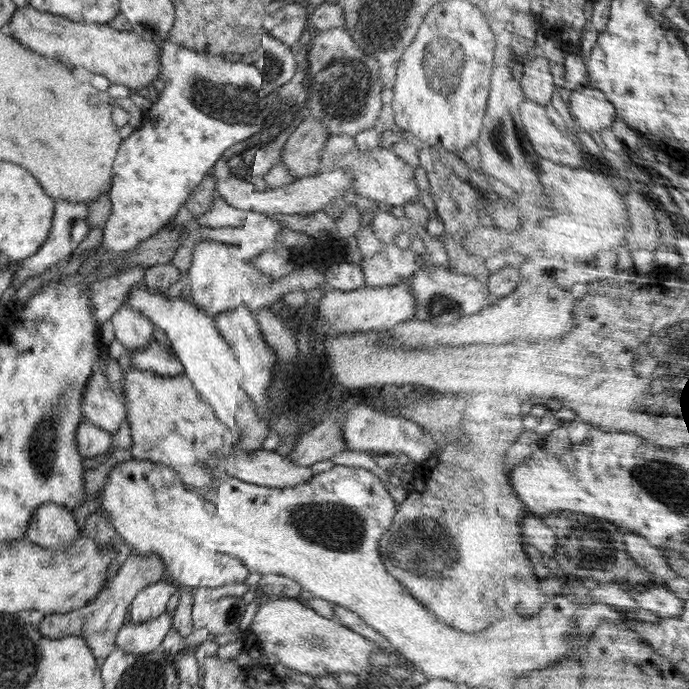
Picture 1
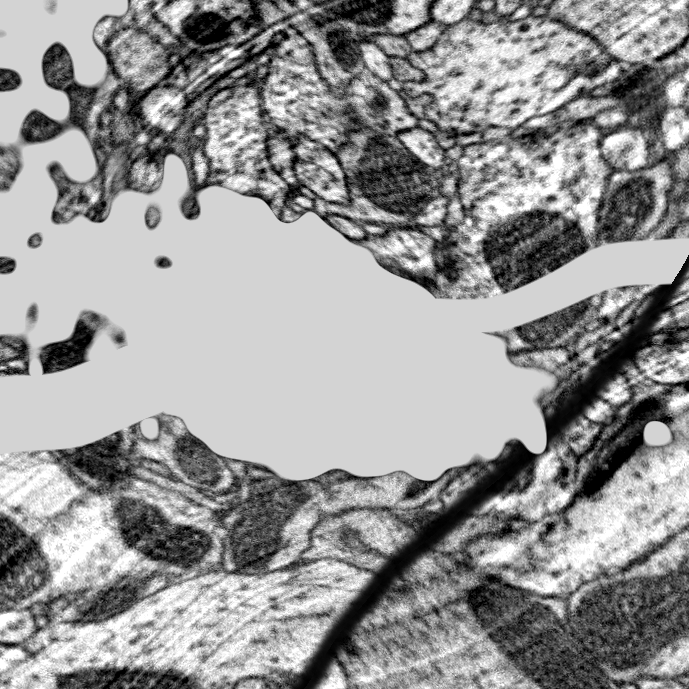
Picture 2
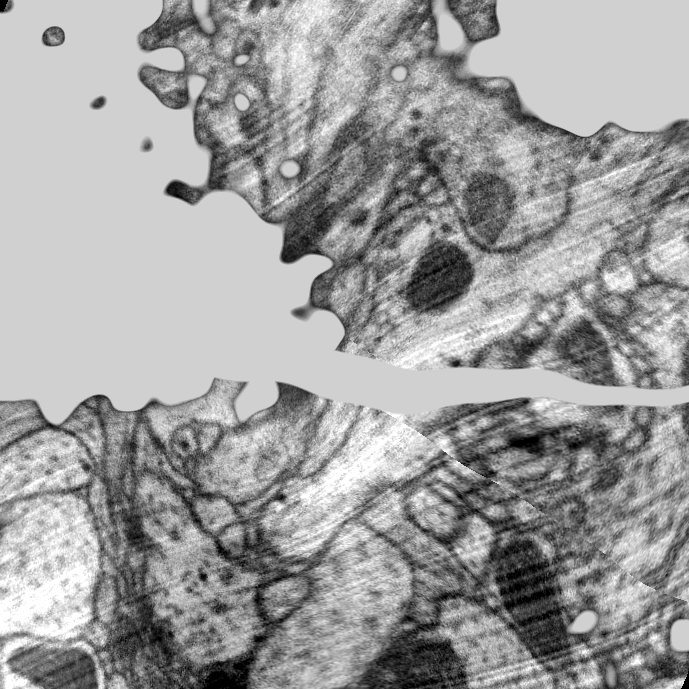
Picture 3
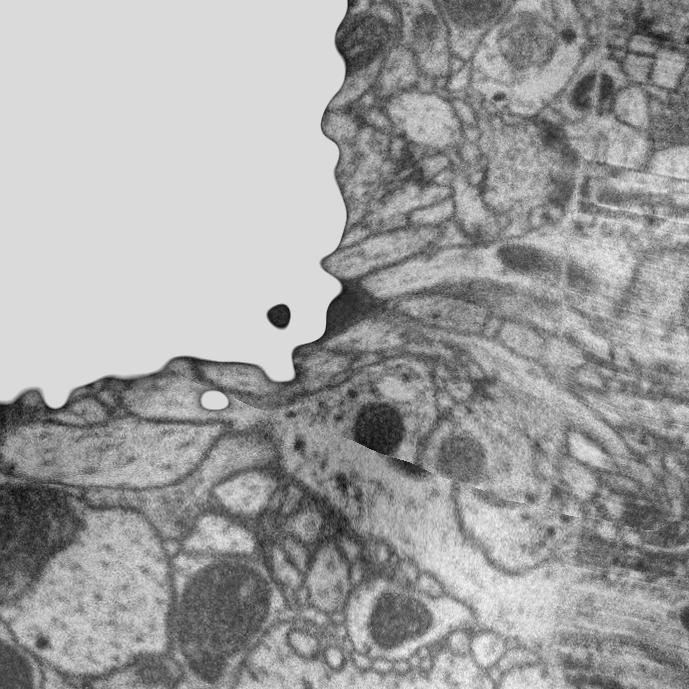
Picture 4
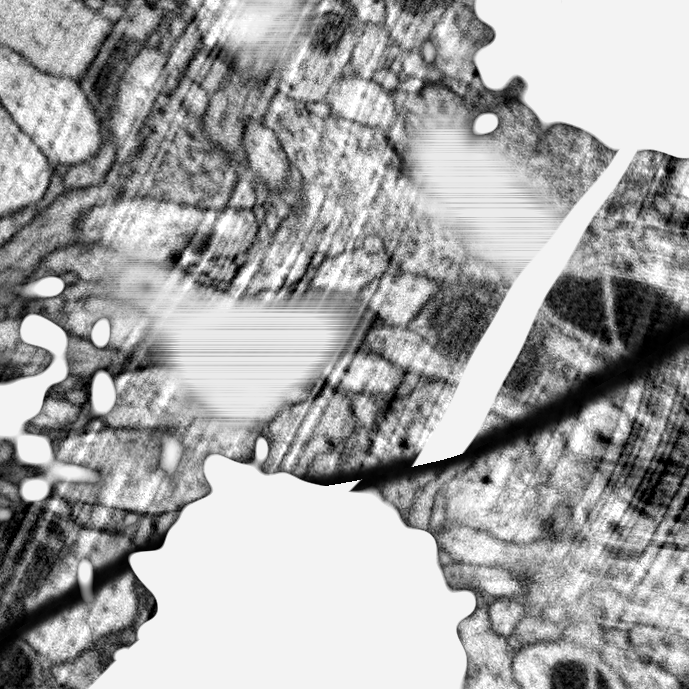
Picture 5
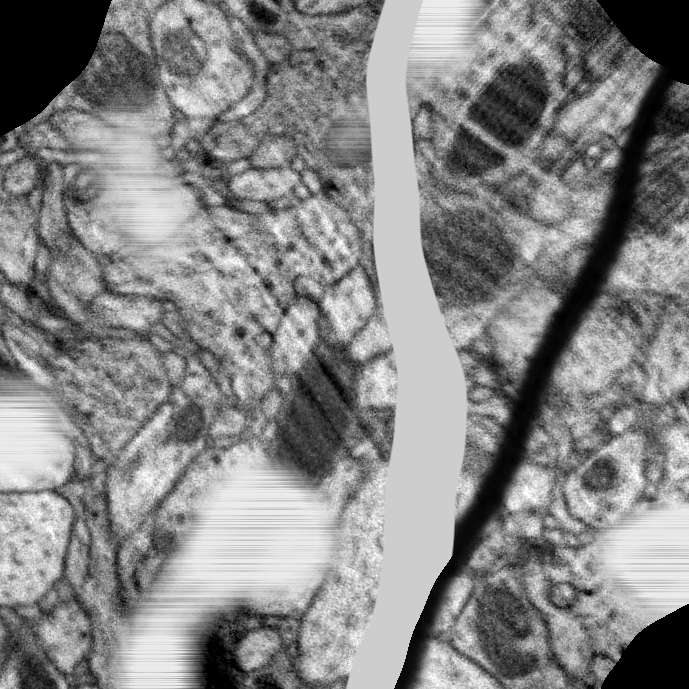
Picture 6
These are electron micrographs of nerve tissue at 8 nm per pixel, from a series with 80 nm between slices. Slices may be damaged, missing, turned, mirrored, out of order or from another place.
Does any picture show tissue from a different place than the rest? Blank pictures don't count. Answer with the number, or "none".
2

